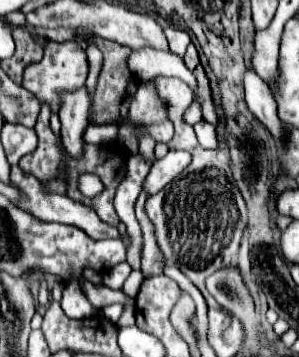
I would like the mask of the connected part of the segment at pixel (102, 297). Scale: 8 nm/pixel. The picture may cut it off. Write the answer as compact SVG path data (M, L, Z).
M81 279L81 289L95 309L103 309L105 305L111 305L111 303L121 303L121 305L127 303L127 297L123 295L123 291L113 291L105 285L101 285L101 287L93 285L87 279Z

